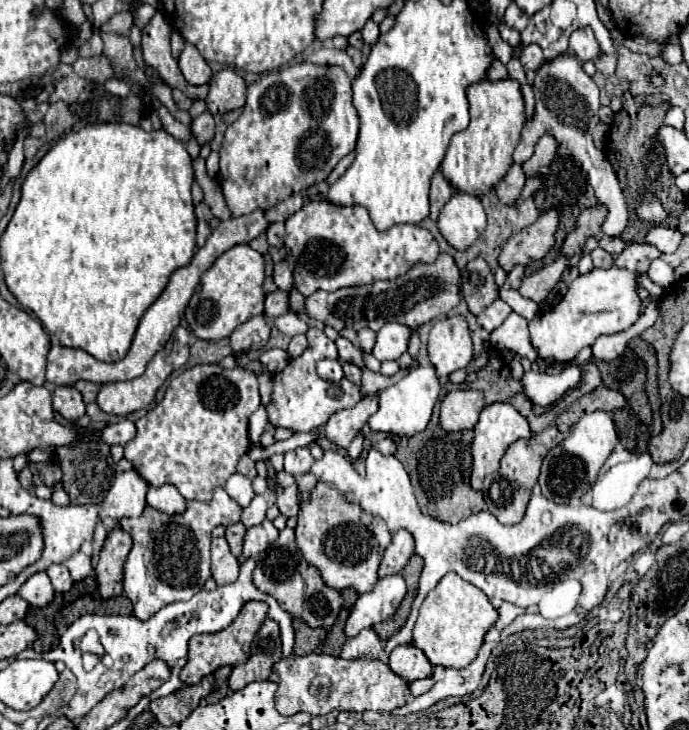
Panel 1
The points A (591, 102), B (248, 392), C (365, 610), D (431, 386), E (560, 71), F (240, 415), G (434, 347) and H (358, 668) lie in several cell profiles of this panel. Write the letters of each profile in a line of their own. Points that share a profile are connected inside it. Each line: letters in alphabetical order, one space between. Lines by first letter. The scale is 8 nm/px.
A E
B F
C
D
G
H

